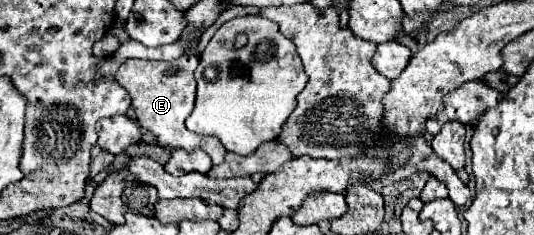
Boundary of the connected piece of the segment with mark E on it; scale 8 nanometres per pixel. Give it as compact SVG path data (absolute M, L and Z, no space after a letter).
M184 54L178 60L170 60L170 62L128 60L118 68L116 80L130 94L138 124L142 128L150 130L156 136L156 142L160 146L172 148L172 150L182 148L186 152L202 148L212 158L214 164L220 164L220 162L224 162L224 156L226 156L224 146L216 138L192 134L184 126L184 120L190 116L190 112L194 108L194 98L196 98L194 70L196 70L198 62L200 62L198 54Z

